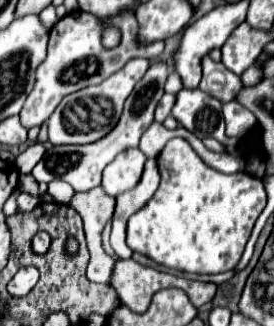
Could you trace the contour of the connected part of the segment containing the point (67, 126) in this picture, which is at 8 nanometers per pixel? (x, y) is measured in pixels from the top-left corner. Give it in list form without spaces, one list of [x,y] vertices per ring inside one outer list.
[[[133,59],[121,71],[113,73],[109,79],[105,79],[97,87],[95,85],[85,87],[85,89],[81,89],[77,93],[67,95],[57,105],[55,113],[47,121],[47,125],[49,125],[49,143],[51,145],[65,145],[65,143],[83,145],[83,143],[93,143],[93,141],[101,139],[109,129],[113,129],[113,123],[119,121],[125,99],[133,91],[135,83],[143,79],[147,69],[149,69],[149,61]]]

